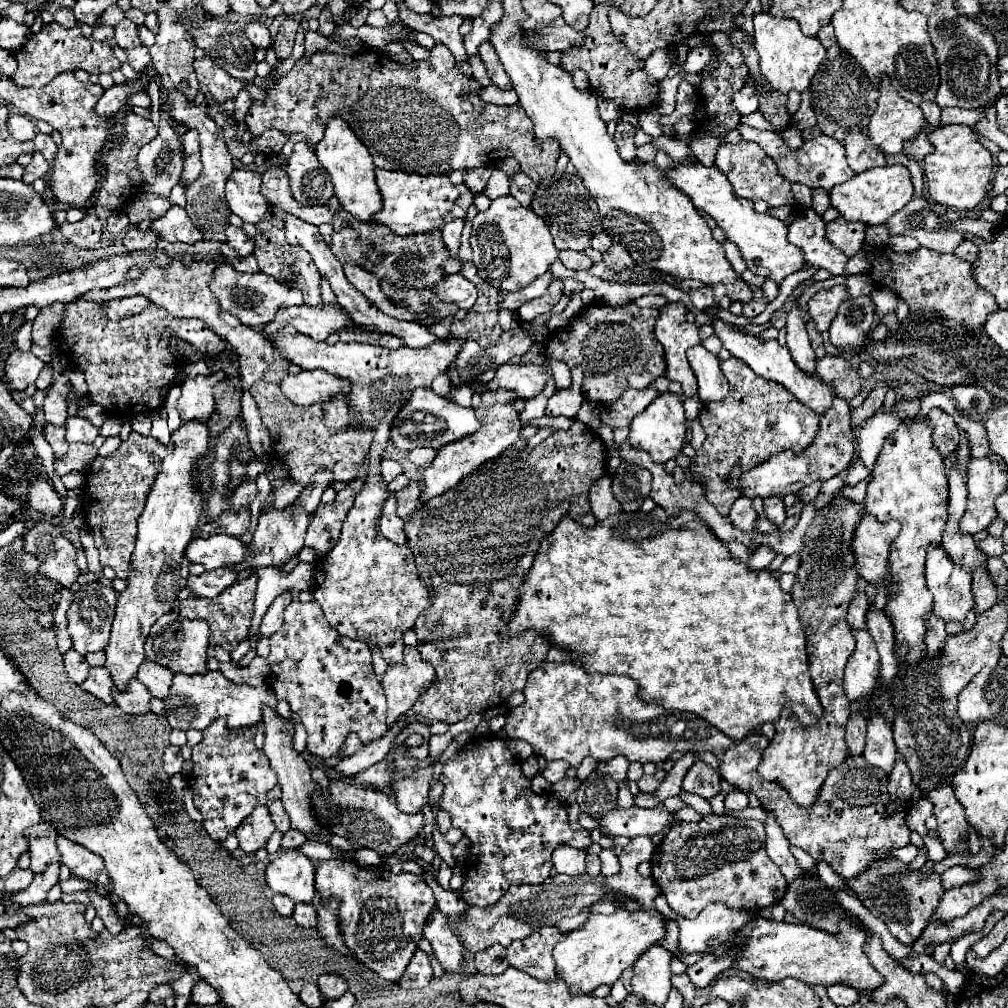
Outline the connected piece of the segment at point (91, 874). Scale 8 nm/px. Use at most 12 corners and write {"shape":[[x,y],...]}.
{"shape":[[61,835],[61,863],[75,877],[109,883],[103,859]]}

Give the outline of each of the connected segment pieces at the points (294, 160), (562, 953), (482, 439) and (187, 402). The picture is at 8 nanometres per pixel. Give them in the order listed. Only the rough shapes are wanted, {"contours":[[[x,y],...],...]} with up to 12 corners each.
{"contours":[[[295,143],[285,171],[293,199],[333,197],[331,177],[307,143]],[[657,909],[589,919],[553,949],[573,993],[613,985],[665,935]],[[505,389],[481,395],[477,433],[439,449],[423,473],[421,503],[519,439]],[[197,375],[181,383],[183,421],[213,415],[213,385],[225,375]]]}

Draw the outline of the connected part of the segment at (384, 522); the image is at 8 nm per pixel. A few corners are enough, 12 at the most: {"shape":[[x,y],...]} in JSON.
{"shape":[[395,497],[383,505],[379,531],[405,545],[403,519],[397,515]]}

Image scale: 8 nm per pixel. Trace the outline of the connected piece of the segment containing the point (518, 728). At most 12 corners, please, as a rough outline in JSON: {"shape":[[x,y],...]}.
{"shape":[[571,661],[529,673],[511,739],[547,761],[721,755],[701,717]]}

